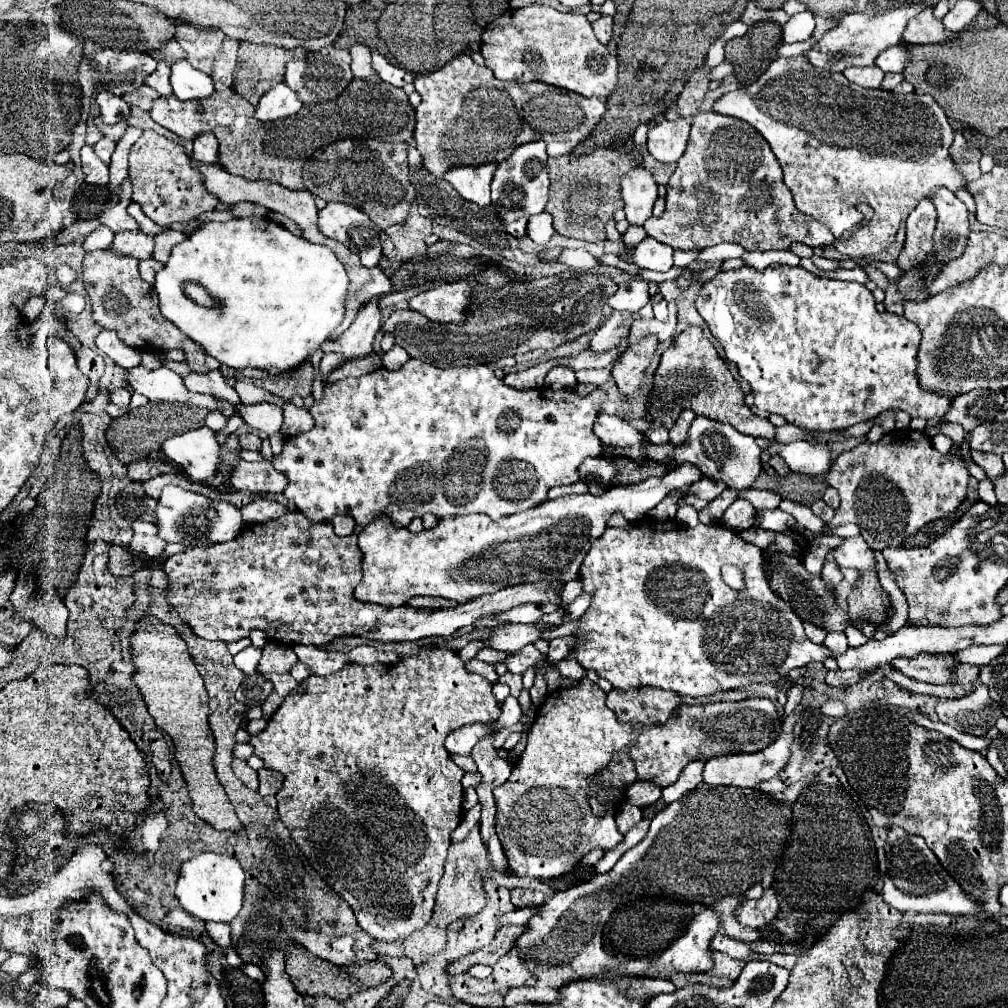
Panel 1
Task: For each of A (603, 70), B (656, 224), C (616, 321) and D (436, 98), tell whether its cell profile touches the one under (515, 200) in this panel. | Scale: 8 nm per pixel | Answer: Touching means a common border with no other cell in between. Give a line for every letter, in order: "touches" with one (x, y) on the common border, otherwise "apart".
A: apart
B: apart
C: apart
D: touches (526, 143)

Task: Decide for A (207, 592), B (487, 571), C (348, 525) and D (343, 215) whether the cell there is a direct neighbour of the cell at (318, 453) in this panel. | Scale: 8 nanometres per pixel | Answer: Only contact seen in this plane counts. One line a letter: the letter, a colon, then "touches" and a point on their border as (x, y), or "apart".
A: touches (311, 519)
B: touches (490, 516)
C: touches (345, 514)
D: apart

